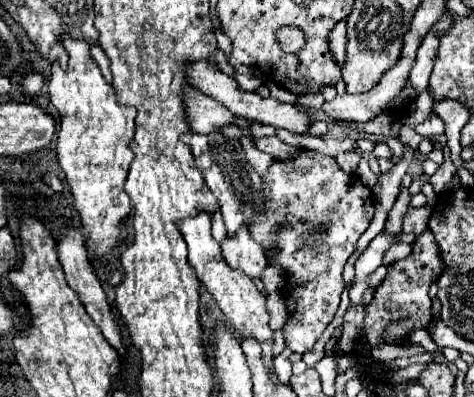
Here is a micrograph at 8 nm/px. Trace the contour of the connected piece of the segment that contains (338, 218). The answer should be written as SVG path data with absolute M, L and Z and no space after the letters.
M298 150L296 158L286 162L274 160L274 164L270 164L268 172L262 176L262 190L264 190L264 212L252 218L250 236L262 246L264 254L272 254L268 264L278 266L286 272L286 286L280 290L288 308L288 320L282 326L284 342L292 352L304 354L316 344L316 340L332 322L340 306L340 296L346 288L342 280L342 268L350 258L350 254L356 250L358 238L364 234L364 230L374 218L372 190L366 188L354 174L342 172L332 156L314 150Z

